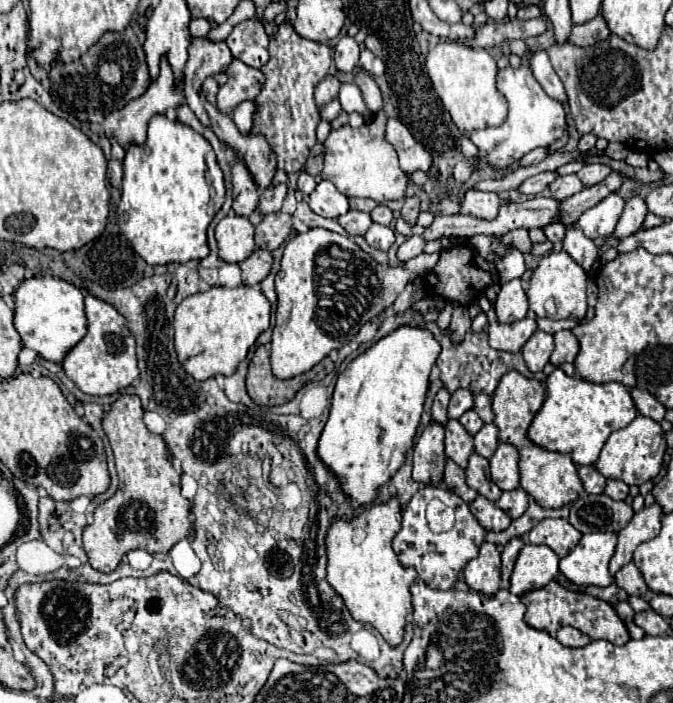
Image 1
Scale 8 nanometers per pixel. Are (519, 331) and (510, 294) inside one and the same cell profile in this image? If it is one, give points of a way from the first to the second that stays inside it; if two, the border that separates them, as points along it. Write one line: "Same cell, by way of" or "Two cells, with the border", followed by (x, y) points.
Two cells, with the border (494, 305), (497, 318), (503, 324), (518, 322), (530, 314)

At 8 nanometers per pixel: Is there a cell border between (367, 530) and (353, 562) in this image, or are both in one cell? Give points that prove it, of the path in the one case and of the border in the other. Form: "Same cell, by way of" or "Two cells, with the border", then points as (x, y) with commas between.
Same cell, by way of (372, 540), (357, 560)

